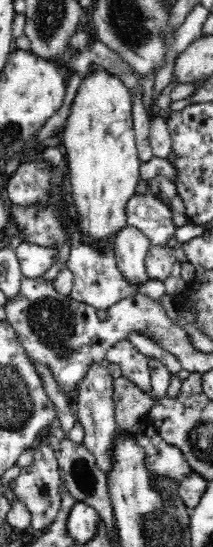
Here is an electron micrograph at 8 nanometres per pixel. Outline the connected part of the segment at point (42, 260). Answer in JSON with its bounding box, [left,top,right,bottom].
[17,241,58,278]

